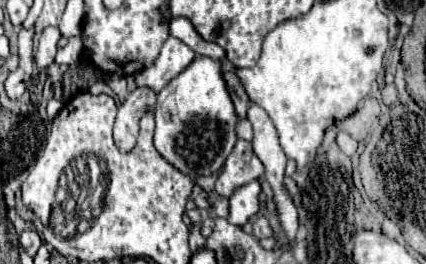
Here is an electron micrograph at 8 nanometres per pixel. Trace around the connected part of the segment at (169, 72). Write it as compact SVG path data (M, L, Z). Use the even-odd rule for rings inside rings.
M170 36L156 58L156 64L144 68L142 72L136 72L134 82L136 86L146 86L158 94L172 78L176 78L194 60L194 56L196 52L190 46Z

